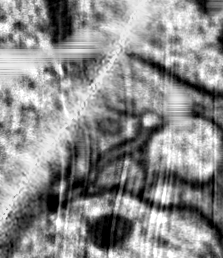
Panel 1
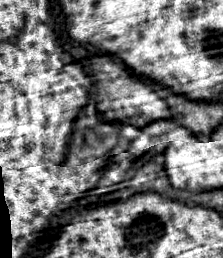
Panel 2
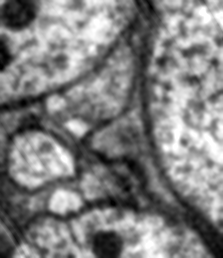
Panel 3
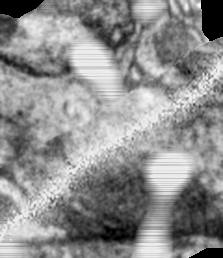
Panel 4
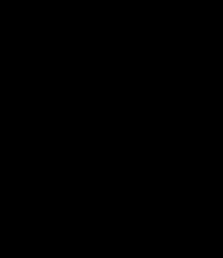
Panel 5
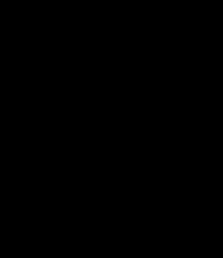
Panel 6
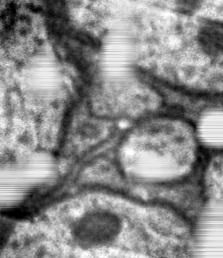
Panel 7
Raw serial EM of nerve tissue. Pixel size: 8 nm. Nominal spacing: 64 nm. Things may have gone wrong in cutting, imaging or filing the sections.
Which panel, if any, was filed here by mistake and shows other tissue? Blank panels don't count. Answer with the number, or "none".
4

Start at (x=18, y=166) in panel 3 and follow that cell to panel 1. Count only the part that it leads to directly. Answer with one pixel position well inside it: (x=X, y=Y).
(x=191, y=146)

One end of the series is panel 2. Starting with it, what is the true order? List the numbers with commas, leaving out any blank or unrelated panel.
2, 7, 1, 3

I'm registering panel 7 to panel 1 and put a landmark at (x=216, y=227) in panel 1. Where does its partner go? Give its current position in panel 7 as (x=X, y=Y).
(x=189, y=221)

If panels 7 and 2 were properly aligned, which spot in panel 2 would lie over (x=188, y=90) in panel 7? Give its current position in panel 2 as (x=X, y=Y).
(x=190, y=97)

